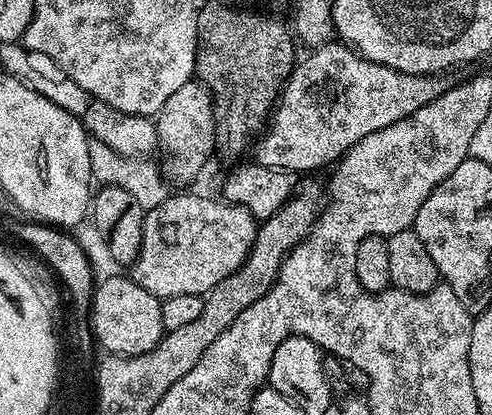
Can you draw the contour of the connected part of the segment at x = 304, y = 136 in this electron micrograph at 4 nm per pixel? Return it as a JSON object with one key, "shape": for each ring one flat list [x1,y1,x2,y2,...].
{"shape":[[342,41,322,43,308,55,311,56,304,63,303,60,296,62,279,94,279,101,275,104,275,110,269,120,269,130,260,135,254,144,253,159,256,163,296,173,315,171,318,167,330,168,338,164,350,147,357,145,371,131,385,129,386,126,409,117,411,113,416,113,417,109,424,108,453,84,452,76,447,73,414,75,389,69,385,65,366,59]]}

